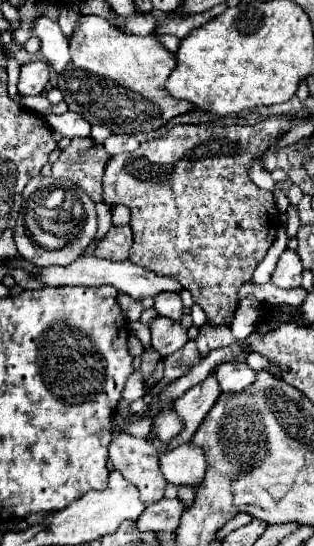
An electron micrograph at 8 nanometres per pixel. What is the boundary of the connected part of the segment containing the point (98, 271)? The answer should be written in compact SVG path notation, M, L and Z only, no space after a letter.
M81 255L79 259L75 259L73 263L69 263L67 267L59 267L59 265L51 265L51 267L39 267L37 273L31 273L31 277L35 277L39 283L43 285L111 285L123 293L127 293L133 299L145 299L145 297L155 297L161 291L179 291L181 285L175 279L169 277L159 277L153 271L139 267L131 261L107 261L107 259L99 259L95 255Z

